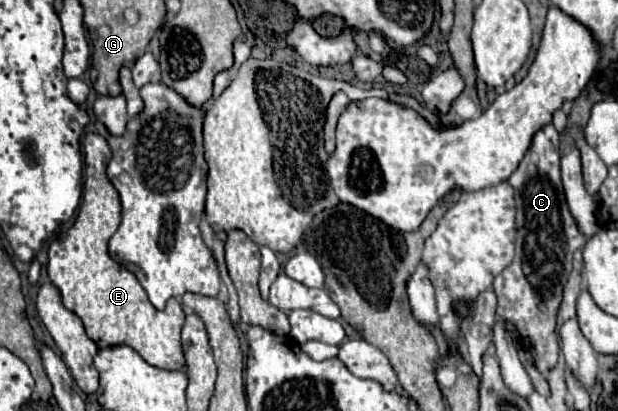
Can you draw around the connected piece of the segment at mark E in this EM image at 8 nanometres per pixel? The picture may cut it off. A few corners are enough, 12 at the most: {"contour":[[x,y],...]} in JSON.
{"contour":[[83,137],[81,208],[47,276],[99,348],[183,370],[181,304],[155,310],[107,242],[111,148]]}

